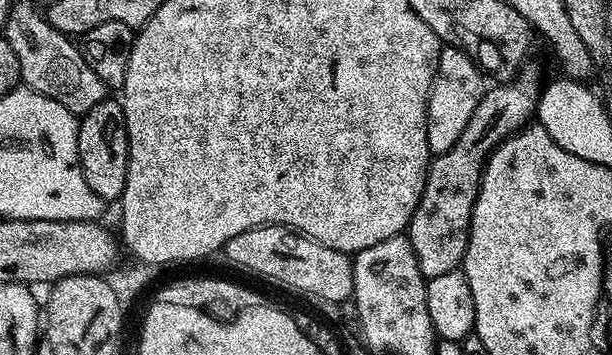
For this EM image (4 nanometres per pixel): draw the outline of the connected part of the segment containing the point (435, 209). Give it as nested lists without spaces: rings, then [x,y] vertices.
[[[524,68],[510,83],[499,83],[494,87],[496,89],[488,88],[481,103],[477,103],[477,111],[473,111],[473,119],[469,119],[461,139],[457,139],[449,151],[438,154],[427,167],[421,199],[405,230],[417,255],[417,267],[421,267],[421,275],[425,278],[445,275],[445,271],[462,266],[473,207],[487,160],[504,139],[524,128],[536,112],[541,92],[537,70]]]

